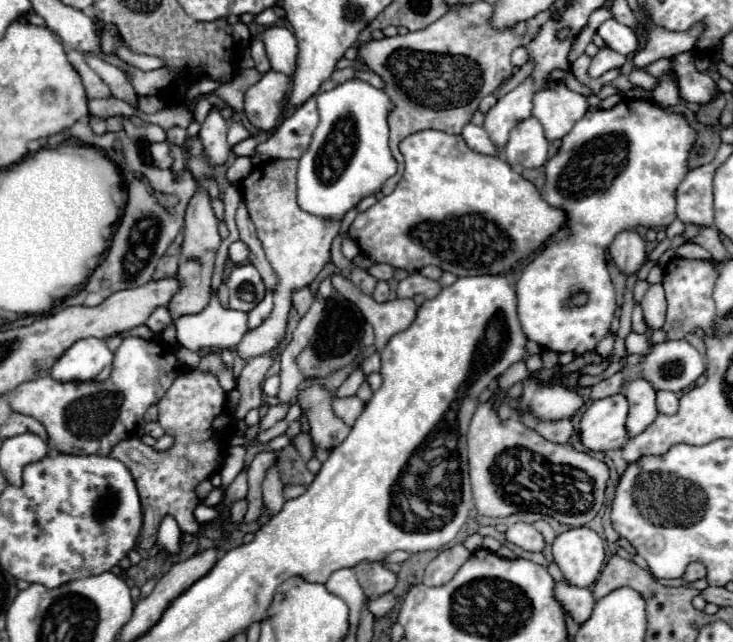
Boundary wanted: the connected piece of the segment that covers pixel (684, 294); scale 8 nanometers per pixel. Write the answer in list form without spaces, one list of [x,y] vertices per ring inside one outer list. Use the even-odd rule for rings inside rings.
[[[673,258],[667,264],[665,276],[663,276],[663,286],[665,286],[665,294],[667,294],[667,320],[665,320],[663,330],[667,332],[667,336],[671,340],[683,338],[685,334],[693,332],[695,328],[703,328],[707,334],[711,334],[711,322],[715,320],[715,316],[713,316],[715,304],[711,298],[715,276],[717,276],[715,268],[711,264],[705,264],[703,260]]]

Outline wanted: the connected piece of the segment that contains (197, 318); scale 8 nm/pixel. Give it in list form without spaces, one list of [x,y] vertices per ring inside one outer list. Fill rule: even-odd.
[[[209,304],[197,314],[179,316],[175,320],[175,330],[177,330],[177,340],[181,346],[195,350],[195,352],[203,348],[213,348],[209,352],[219,352],[223,348],[233,348],[241,340],[241,336],[247,332],[247,314],[241,310],[233,310],[233,308],[221,308],[221,304],[217,306]]]

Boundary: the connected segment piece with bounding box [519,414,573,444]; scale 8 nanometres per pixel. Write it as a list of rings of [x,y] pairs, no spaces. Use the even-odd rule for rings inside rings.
[[[521,414],[519,416],[521,422],[529,428],[533,428],[535,432],[539,432],[543,438],[547,438],[549,442],[555,444],[569,444],[571,436],[573,436],[573,424],[571,420],[559,420],[559,422],[539,422],[535,420],[531,414]]]

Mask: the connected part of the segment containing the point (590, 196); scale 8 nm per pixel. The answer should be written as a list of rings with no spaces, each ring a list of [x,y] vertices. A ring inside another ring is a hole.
[[[621,100],[621,102],[617,102],[609,110],[589,110],[573,126],[573,130],[563,138],[563,144],[561,144],[559,152],[545,164],[547,182],[545,182],[545,188],[543,188],[543,198],[551,206],[567,210],[567,214],[569,214],[567,228],[561,230],[561,232],[557,232],[557,236],[553,236],[545,244],[545,248],[533,258],[533,262],[523,270],[521,278],[517,280],[517,314],[519,314],[519,322],[523,326],[523,332],[527,334],[529,340],[537,342],[541,348],[555,350],[555,352],[575,352],[575,354],[581,354],[581,352],[587,352],[587,350],[595,350],[595,344],[609,332],[611,320],[613,320],[615,310],[617,310],[615,288],[611,284],[609,270],[605,268],[605,250],[609,248],[609,244],[613,242],[613,238],[619,232],[623,232],[623,230],[635,230],[639,226],[645,226],[645,228],[667,228],[675,220],[675,190],[677,190],[677,186],[683,182],[683,178],[689,172],[689,166],[687,166],[689,164],[689,152],[691,152],[691,148],[695,148],[695,142],[697,142],[697,132],[689,126],[689,122],[685,120],[683,114],[677,114],[677,112],[671,112],[671,110],[663,110],[663,108],[659,108],[651,100]],[[575,290],[585,290],[589,294],[589,300],[587,300],[587,304],[583,308],[567,308],[565,306],[567,296],[571,292],[575,292]]]

